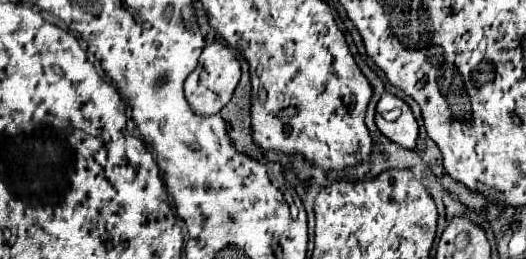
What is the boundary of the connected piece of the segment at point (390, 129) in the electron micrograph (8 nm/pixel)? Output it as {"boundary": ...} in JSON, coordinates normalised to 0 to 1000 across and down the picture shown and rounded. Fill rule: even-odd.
{"boundary":[[[732,363],[717,402],[713,471],[717,471],[717,494],[743,548],[751,548],[762,571],[789,579],[789,556],[797,533],[793,471],[781,417],[762,378]]]}

